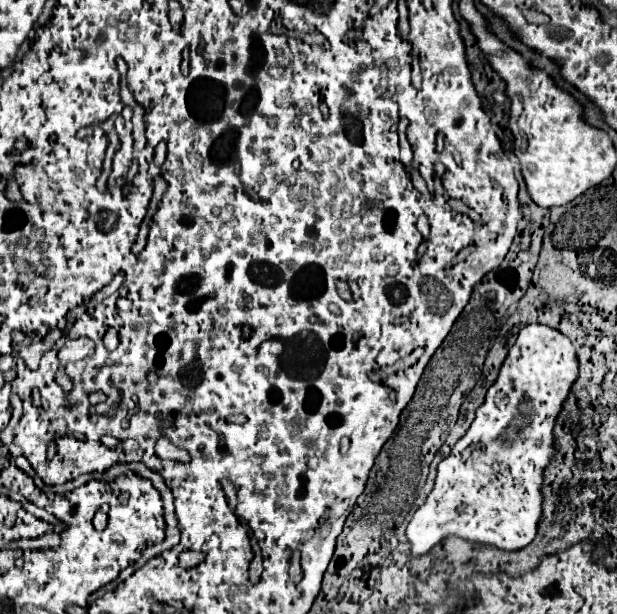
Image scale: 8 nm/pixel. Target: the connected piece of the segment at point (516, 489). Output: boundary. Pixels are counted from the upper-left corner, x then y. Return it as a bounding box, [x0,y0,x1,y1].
[406,324,578,556]

